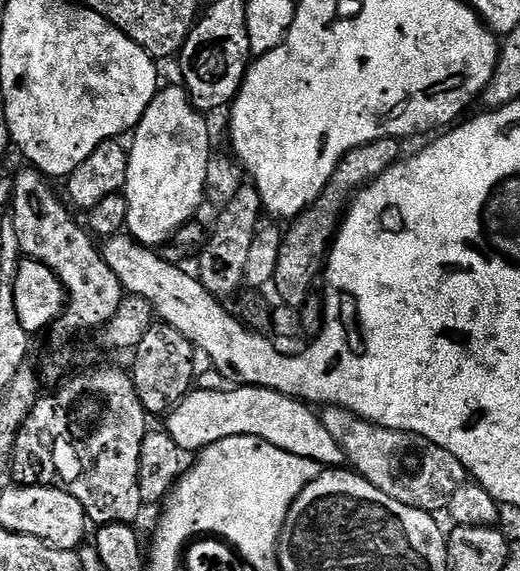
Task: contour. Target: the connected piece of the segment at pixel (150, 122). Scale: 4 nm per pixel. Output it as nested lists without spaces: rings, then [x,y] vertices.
[[[176,84],[160,89],[155,99],[149,104],[145,116],[133,131],[135,143],[130,143],[129,172],[125,197],[128,204],[126,229],[130,237],[144,246],[152,248],[162,247],[170,242],[171,235],[192,221],[199,210],[199,205],[205,202],[205,195],[209,190],[209,175],[211,166],[211,130],[207,127],[204,115],[191,102],[191,95],[182,85]]]

